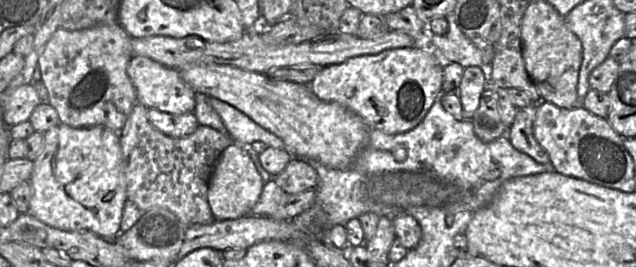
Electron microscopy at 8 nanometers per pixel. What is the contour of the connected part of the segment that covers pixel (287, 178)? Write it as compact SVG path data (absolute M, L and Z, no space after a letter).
M293 157L286 168L274 177L287 194L297 194L318 186L318 174L306 159Z

